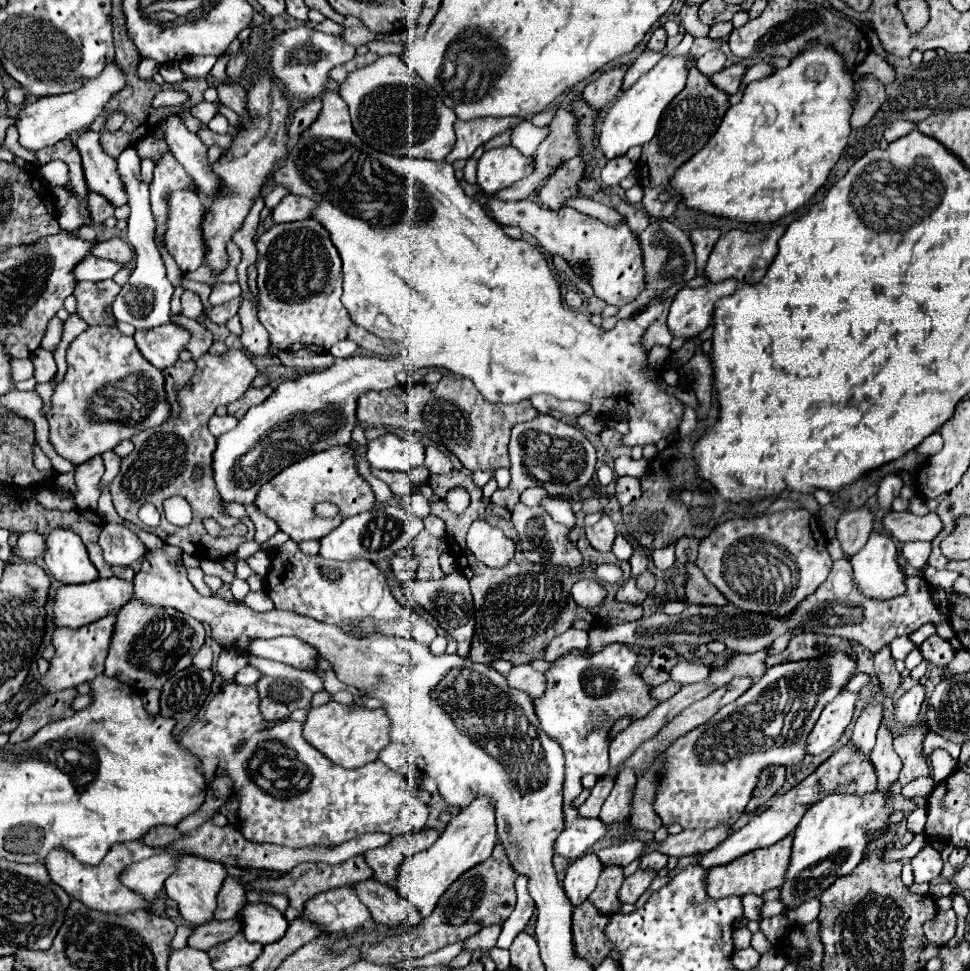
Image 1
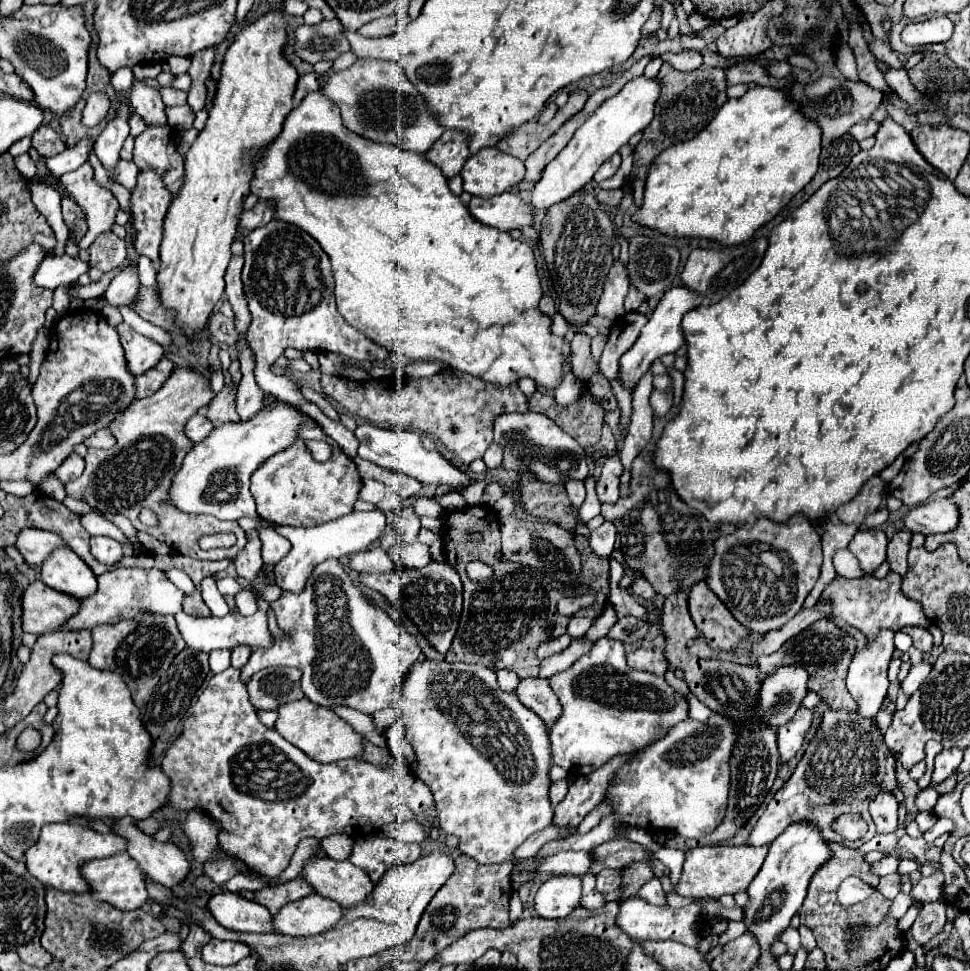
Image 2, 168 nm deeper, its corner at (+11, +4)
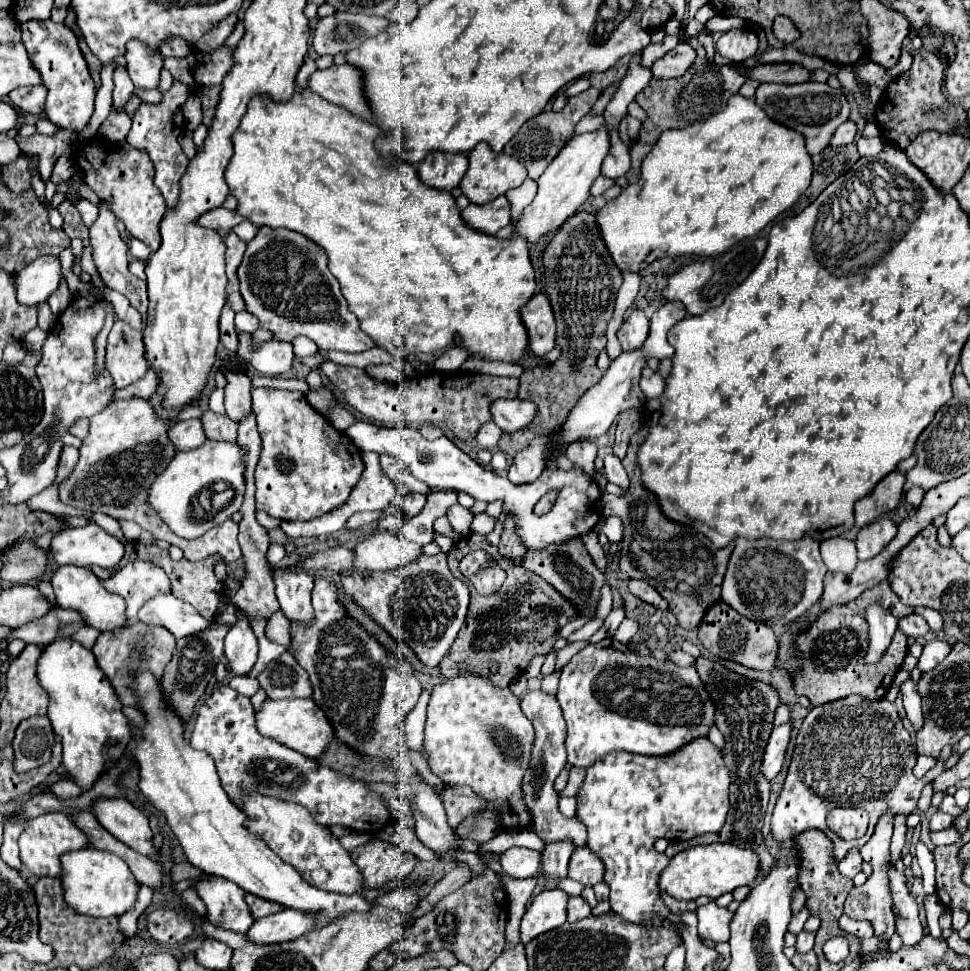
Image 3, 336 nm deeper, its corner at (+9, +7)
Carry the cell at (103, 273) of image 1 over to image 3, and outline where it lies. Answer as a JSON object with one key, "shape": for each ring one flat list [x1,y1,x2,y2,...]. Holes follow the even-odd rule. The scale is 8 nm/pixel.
{"shape":[[54,255,38,257,36,261,32,261,14,275,18,303,26,307,36,307,44,303,58,289,60,277,62,271,58,257]]}

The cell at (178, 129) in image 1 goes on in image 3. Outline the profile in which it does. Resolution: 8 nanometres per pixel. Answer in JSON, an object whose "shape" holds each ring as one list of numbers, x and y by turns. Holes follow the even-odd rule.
{"shape":[[128,41,124,57,128,63,128,73,136,87,144,87,144,89,158,87,162,55,156,49,150,49,142,41]]}

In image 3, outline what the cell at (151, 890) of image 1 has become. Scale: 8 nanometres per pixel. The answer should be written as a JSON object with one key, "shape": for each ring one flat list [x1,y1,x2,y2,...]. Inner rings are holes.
{"shape":[[94,847,64,853,60,881,66,905,70,905,76,913,90,917,110,917,110,915,118,917,126,913,134,905,140,887,128,865,118,855]]}

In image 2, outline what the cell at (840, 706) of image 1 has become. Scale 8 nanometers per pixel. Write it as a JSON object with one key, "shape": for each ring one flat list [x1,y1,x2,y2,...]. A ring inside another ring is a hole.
{"shape":[[800,708,796,716,782,728,778,728,778,752,780,762,788,762,804,744,804,736,814,720,814,708]]}

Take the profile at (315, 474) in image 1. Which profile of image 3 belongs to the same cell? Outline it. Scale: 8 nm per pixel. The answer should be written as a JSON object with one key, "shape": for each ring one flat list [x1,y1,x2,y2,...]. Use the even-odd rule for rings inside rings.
{"shape":[[252,389,252,409,256,415,258,431,262,437,262,453,256,465,256,509,286,521,310,521,322,517,350,497,350,491,360,481,364,463,360,449,346,433,334,429,316,409,312,409,300,391]]}

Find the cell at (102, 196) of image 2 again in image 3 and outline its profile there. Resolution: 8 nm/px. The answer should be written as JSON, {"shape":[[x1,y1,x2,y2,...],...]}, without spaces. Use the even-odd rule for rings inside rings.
{"shape":[[102,203,100,207,100,213,98,213,98,219,94,221,94,225,90,227,90,245,92,245,92,257,94,257,94,263,98,267,98,273,102,277,102,281,120,291,122,295,126,295,126,299,130,301,132,307,136,307,142,315,146,315,146,307,148,307,148,295,146,295,146,281,134,277,130,271,128,271,128,245,120,239,120,233,116,229,116,217,114,213,108,209,106,203]]}

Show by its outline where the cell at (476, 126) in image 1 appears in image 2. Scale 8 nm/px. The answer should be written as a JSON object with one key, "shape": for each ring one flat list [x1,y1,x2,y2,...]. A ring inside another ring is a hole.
{"shape":[[456,128,446,130,426,152,426,158,436,164,446,178,460,174,468,156,468,138,464,138,462,132,456,132]]}

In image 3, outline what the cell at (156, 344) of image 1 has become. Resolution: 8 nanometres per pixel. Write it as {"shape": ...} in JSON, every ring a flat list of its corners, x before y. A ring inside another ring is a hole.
{"shape":[[120,319,114,321,114,327,108,337,106,371,112,375,116,389,122,389,142,379,148,371,142,331,132,329]]}

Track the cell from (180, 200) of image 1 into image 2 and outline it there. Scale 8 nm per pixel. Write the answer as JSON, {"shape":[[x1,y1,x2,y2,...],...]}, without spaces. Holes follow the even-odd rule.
{"shape":[[146,170,138,174,136,190,132,192,132,224,138,232,136,236,136,252,148,256,152,264,158,268,160,264,160,240,162,240,162,224,168,212,168,204,172,202,174,192,166,188,156,172]]}

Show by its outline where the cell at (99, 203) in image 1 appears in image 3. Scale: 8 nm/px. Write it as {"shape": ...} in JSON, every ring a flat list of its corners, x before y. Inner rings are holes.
{"shape":[[64,201,60,207,58,207,60,215,64,217,64,225,62,229,66,231,66,235,70,239,88,239,88,227,84,225,84,221,80,219,80,213,78,209,70,203,70,201]]}

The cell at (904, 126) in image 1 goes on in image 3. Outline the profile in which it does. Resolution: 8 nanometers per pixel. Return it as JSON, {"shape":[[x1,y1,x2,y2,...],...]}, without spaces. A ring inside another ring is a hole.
{"shape":[[846,121,846,123,842,123,842,125,834,131,834,137,830,139,830,145,832,145,832,147,842,147,842,145,852,143,854,137,856,137,856,123,854,123,854,121]]}

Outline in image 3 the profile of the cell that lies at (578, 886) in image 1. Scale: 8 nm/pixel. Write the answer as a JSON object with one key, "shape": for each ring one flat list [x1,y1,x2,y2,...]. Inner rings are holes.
{"shape":[[552,889,552,891,542,891,530,903,530,907,524,913,522,925,520,925,522,945,566,923,566,899,568,895,562,889]]}

